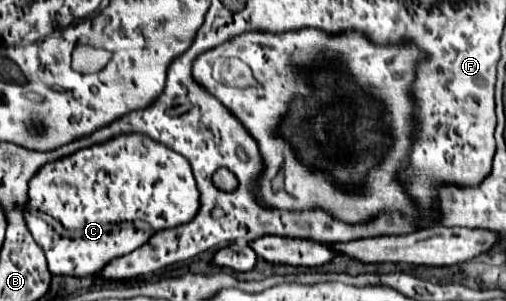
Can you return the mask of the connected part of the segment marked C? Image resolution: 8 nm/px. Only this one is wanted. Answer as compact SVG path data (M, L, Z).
M139 133L119 135L109 139L109 143L93 145L67 155L65 159L47 163L41 167L39 175L31 179L28 197L30 200L24 213L25 222L31 224L33 239L45 251L51 275L71 277L97 275L109 261L145 245L153 233L193 221L201 207L191 165L179 153Z

